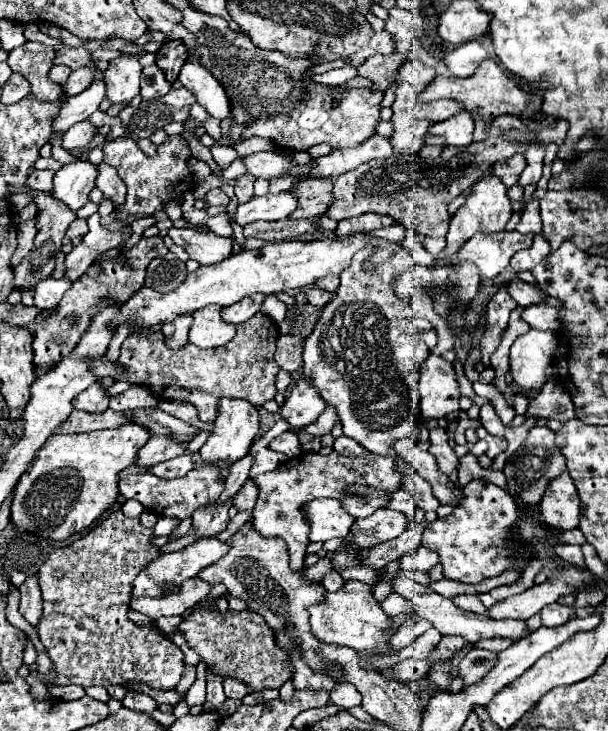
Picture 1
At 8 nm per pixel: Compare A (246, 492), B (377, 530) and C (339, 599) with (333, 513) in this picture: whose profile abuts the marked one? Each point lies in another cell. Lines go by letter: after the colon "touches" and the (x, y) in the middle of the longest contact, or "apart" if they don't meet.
A: apart
B: touches (350, 529)
C: apart

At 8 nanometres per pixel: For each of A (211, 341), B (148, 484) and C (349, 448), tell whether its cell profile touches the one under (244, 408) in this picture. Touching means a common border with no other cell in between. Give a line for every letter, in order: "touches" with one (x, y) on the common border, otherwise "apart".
A: apart
B: touches (210, 463)
C: apart

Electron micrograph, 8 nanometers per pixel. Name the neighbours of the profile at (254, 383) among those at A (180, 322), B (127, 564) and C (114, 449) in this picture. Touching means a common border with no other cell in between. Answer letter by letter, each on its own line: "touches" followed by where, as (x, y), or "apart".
A: touches (168, 345)
B: apart
C: apart

